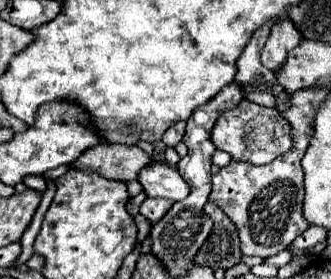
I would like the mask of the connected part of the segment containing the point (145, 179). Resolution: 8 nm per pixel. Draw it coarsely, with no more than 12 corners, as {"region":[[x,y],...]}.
{"region":[[151,161],[137,181],[147,197],[181,201],[189,185],[167,163]]}

